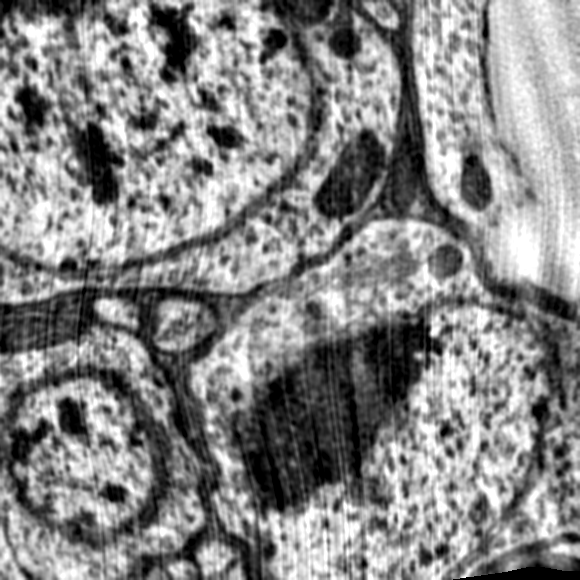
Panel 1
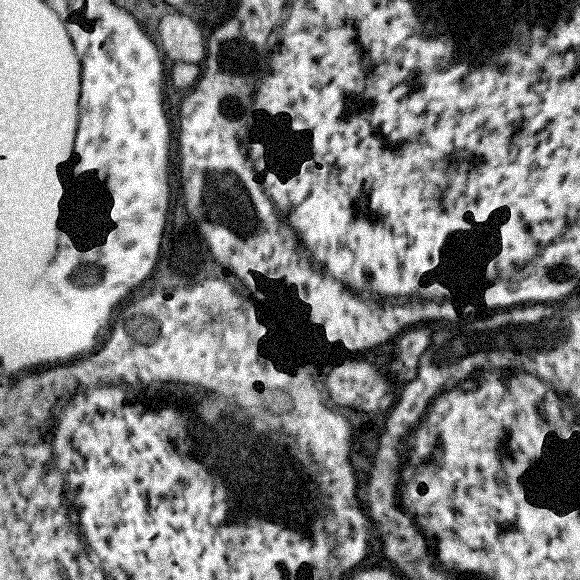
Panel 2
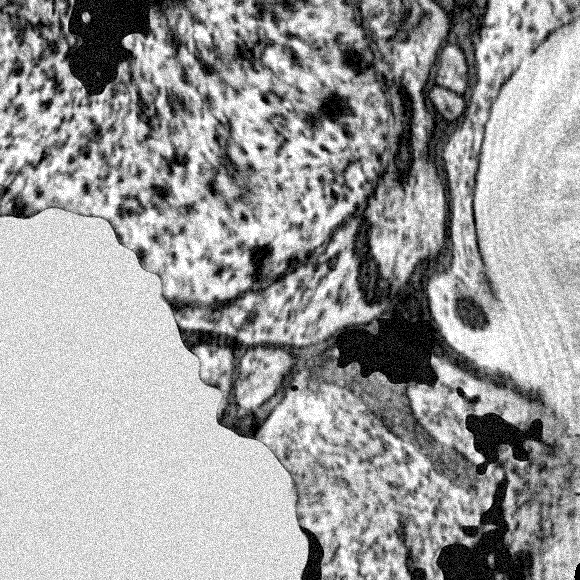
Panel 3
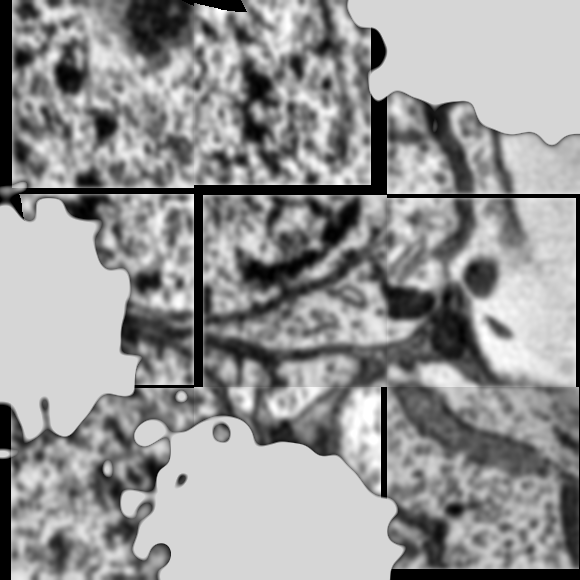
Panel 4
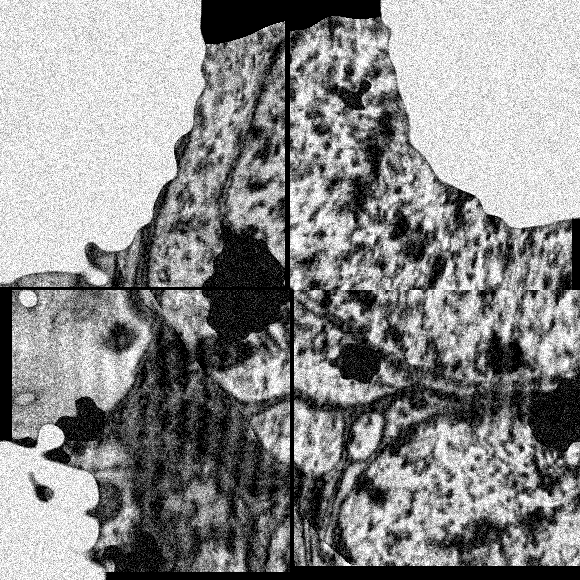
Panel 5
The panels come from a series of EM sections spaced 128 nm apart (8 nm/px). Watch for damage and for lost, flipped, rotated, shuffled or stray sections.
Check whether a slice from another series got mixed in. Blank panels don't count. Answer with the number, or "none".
none

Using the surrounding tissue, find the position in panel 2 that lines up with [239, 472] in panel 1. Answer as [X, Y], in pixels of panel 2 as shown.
[355, 507]

